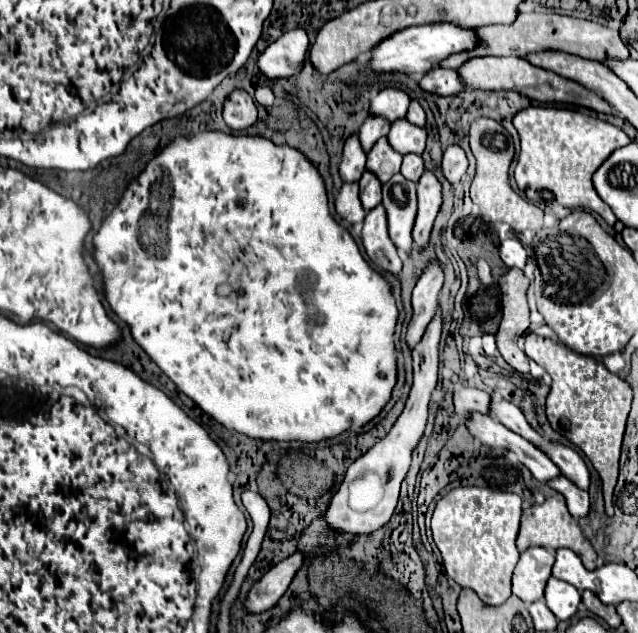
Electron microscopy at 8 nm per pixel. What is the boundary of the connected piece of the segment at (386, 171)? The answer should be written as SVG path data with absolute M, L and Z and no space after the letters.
M382 138L370 148L366 168L370 172L374 172L380 178L380 182L388 182L394 174L400 172L400 164L402 164L400 152L394 152L394 148L390 148L388 140Z

